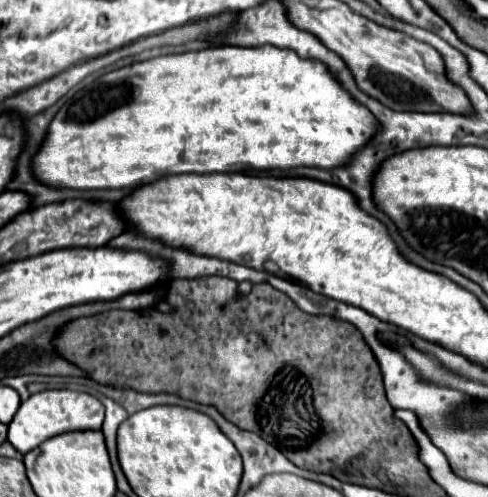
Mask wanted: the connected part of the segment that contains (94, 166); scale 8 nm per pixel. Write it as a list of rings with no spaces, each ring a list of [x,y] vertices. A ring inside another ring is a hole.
[[[207,47],[201,51],[189,51],[179,55],[155,57],[149,61],[133,63],[115,71],[101,75],[97,81],[77,91],[53,117],[49,123],[49,131],[41,143],[41,149],[31,159],[31,173],[37,181],[53,187],[53,189],[123,189],[123,187],[139,187],[153,183],[167,175],[179,173],[231,173],[231,171],[251,171],[251,169],[293,169],[293,167],[339,167],[351,159],[363,143],[367,143],[369,135],[375,133],[375,119],[367,113],[365,107],[359,107],[351,101],[351,95],[339,87],[327,75],[327,67],[323,63],[311,63],[311,59],[299,59],[293,51],[283,51],[277,47]]]

